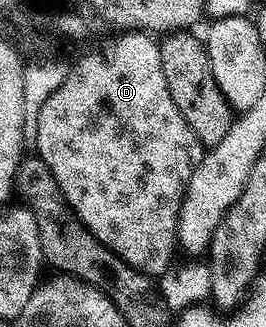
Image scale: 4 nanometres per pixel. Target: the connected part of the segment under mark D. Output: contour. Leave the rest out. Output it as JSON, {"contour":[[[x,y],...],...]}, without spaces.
{"contour":[[[139,31],[118,34],[110,43],[102,45],[98,51],[89,51],[74,67],[70,66],[65,72],[65,79],[43,101],[43,109],[39,109],[37,118],[37,133],[35,136],[36,154],[40,155],[42,161],[51,169],[51,177],[55,177],[58,189],[63,193],[69,210],[80,220],[85,229],[97,239],[103,247],[118,255],[128,267],[134,267],[150,277],[160,277],[170,270],[169,262],[173,259],[173,250],[179,247],[177,239],[177,222],[179,221],[181,202],[184,201],[186,183],[196,169],[197,163],[203,156],[203,146],[192,129],[183,121],[183,113],[171,101],[171,89],[167,89],[167,81],[163,77],[163,65],[161,64],[161,49],[158,40],[152,34]]]}

